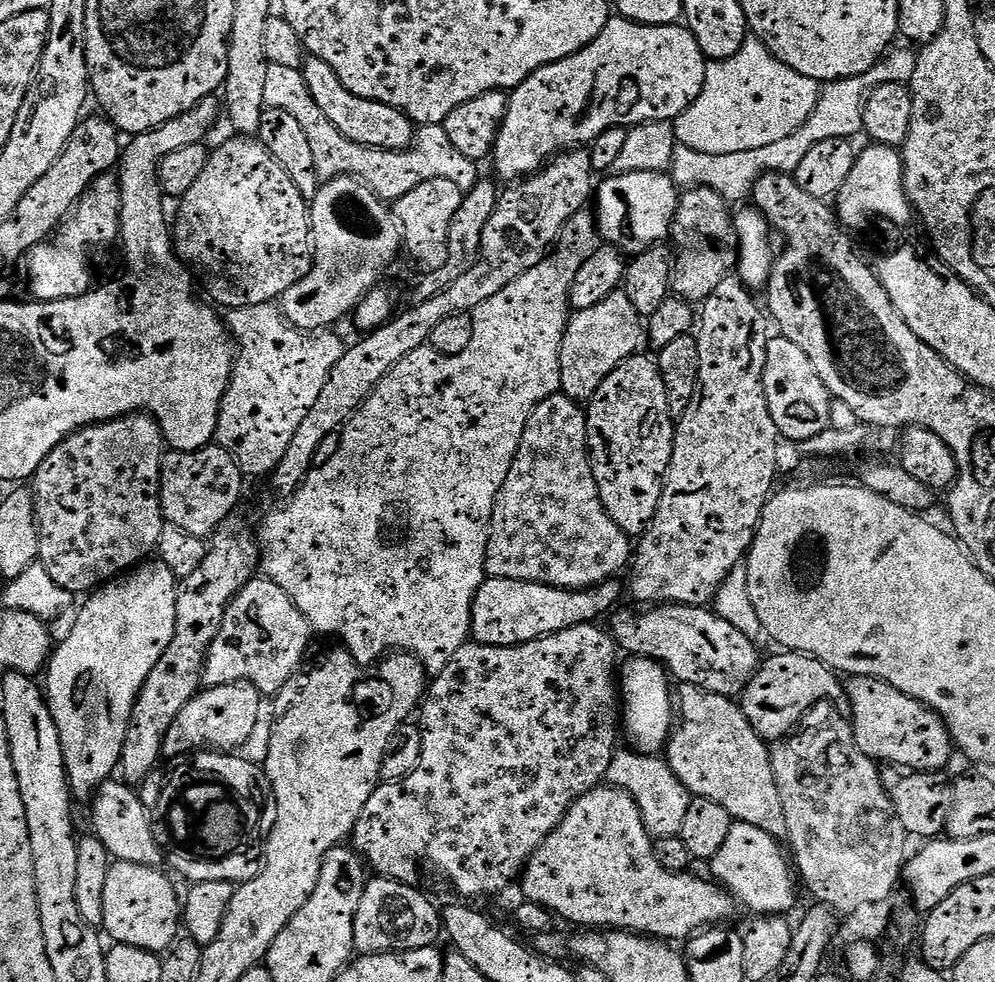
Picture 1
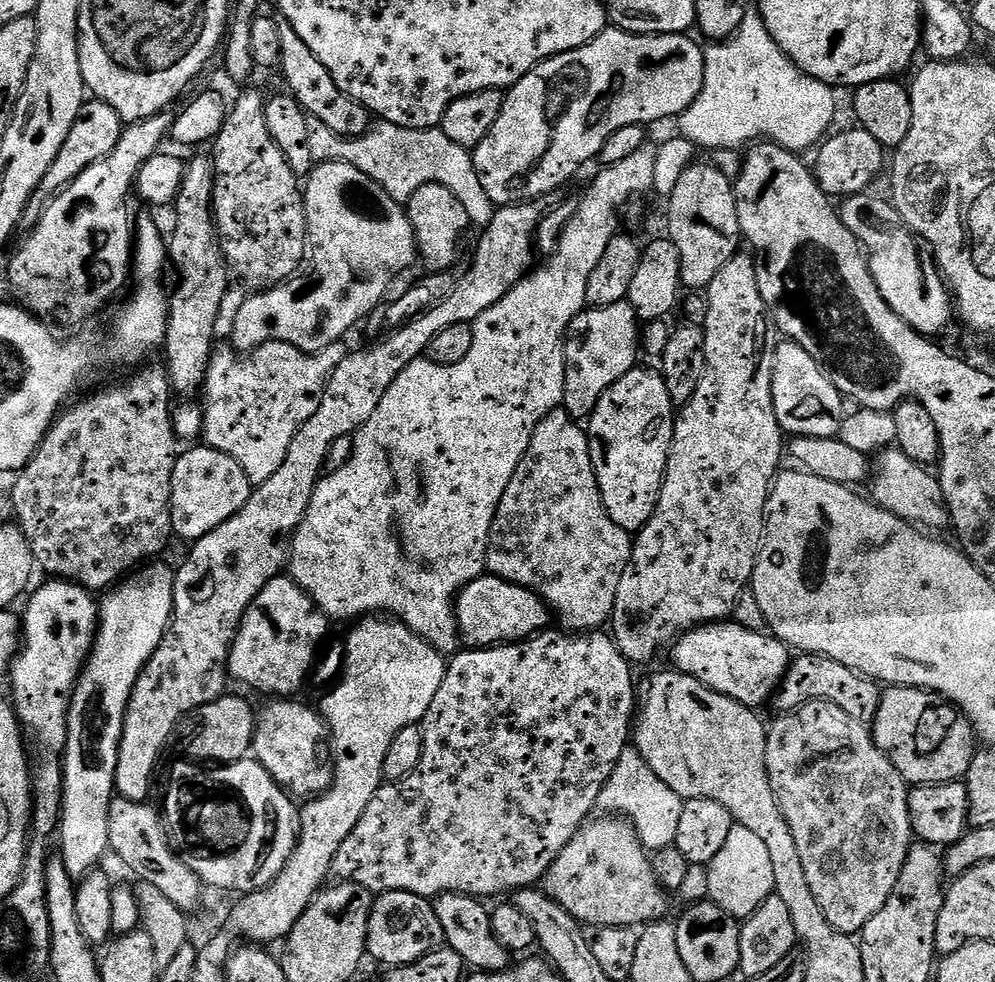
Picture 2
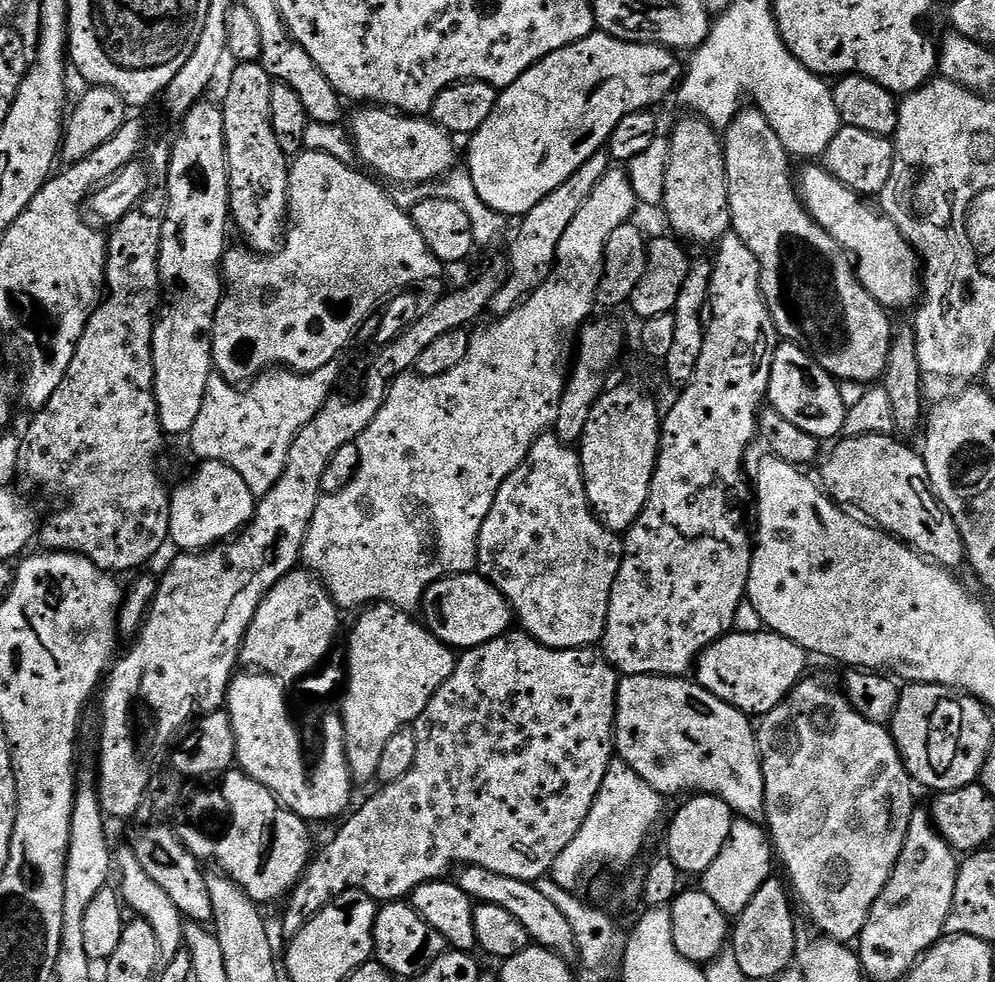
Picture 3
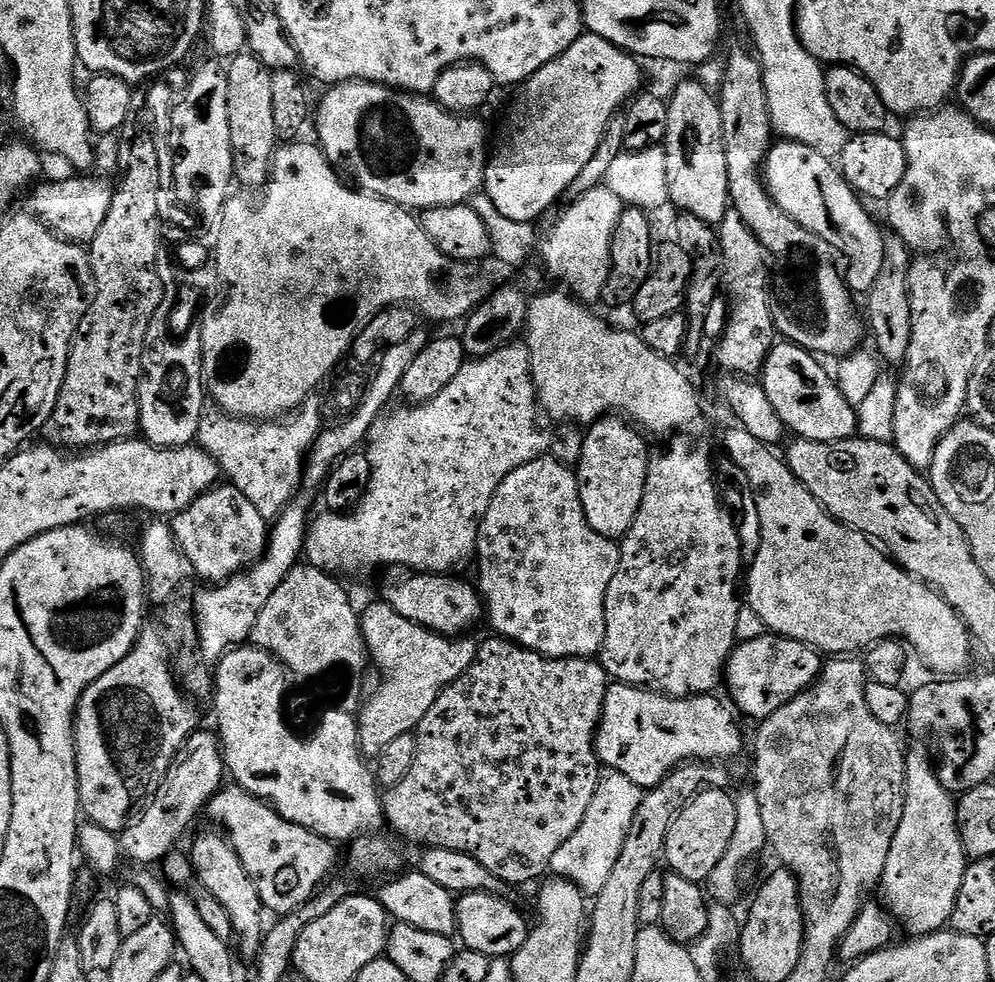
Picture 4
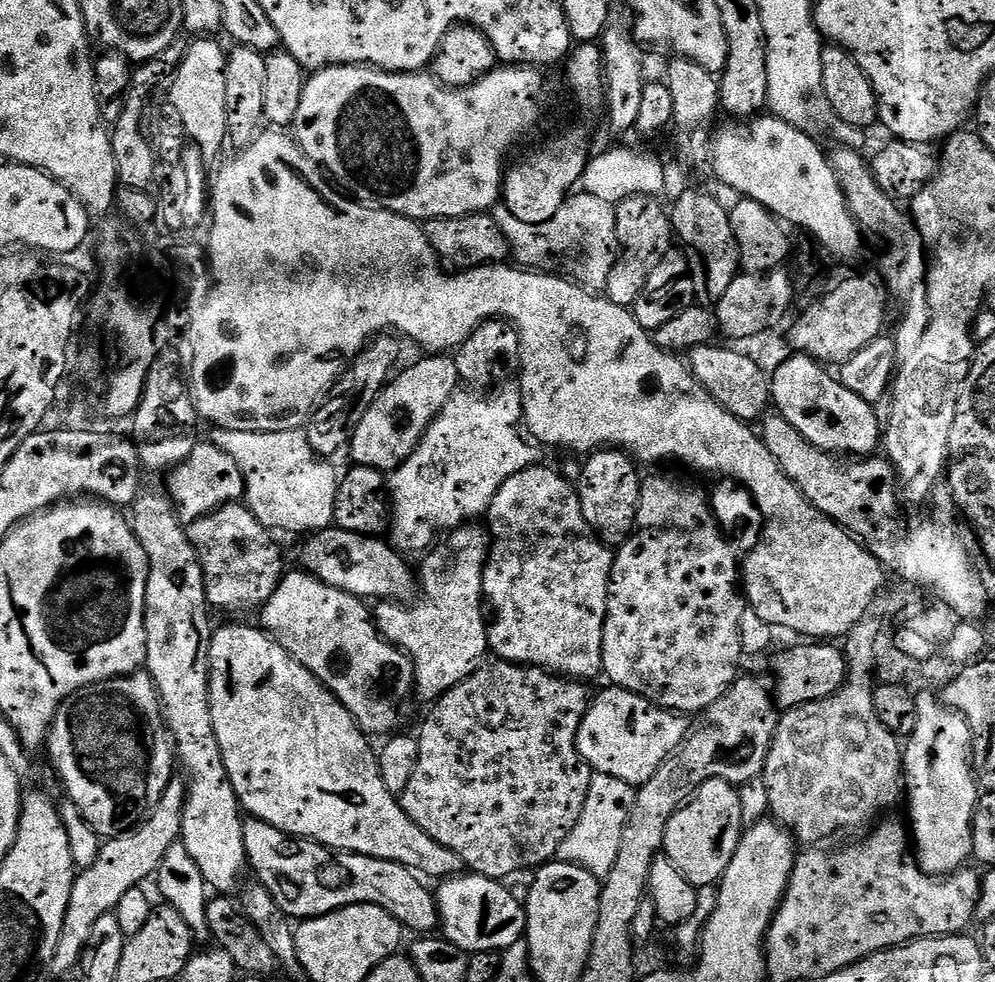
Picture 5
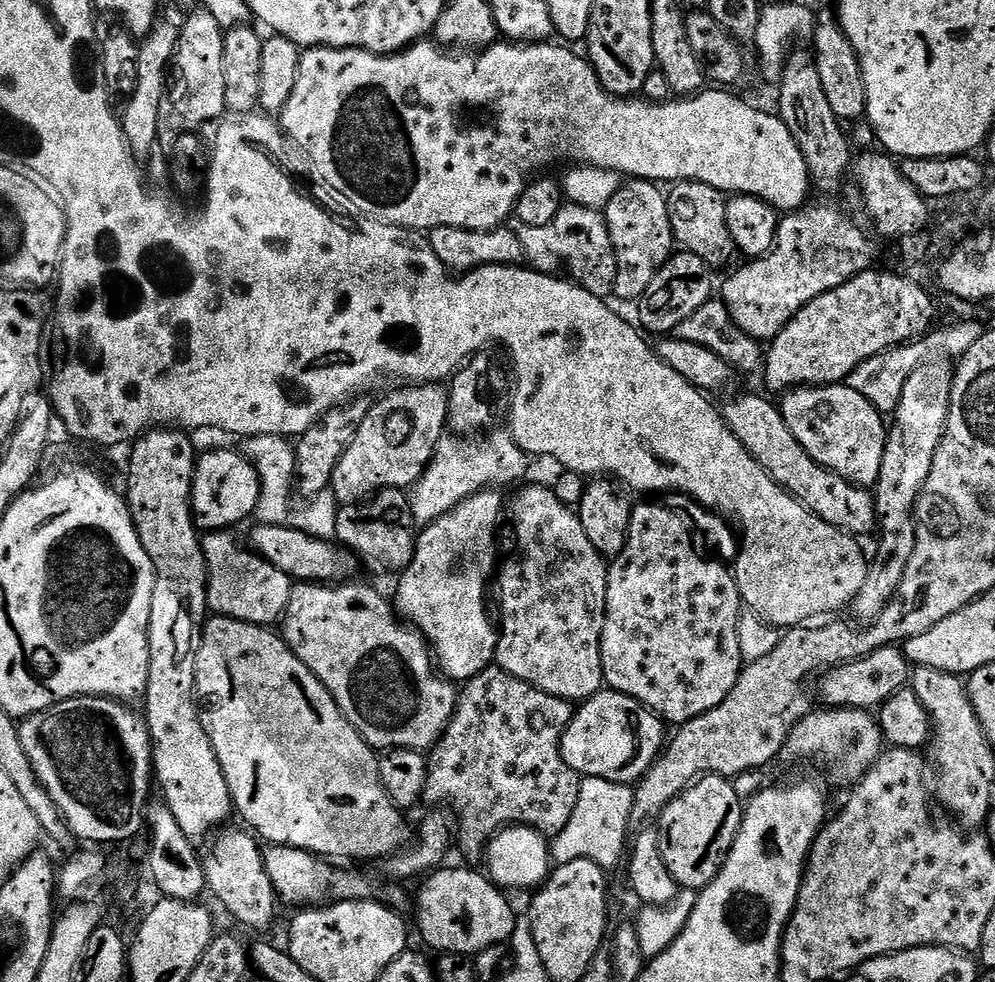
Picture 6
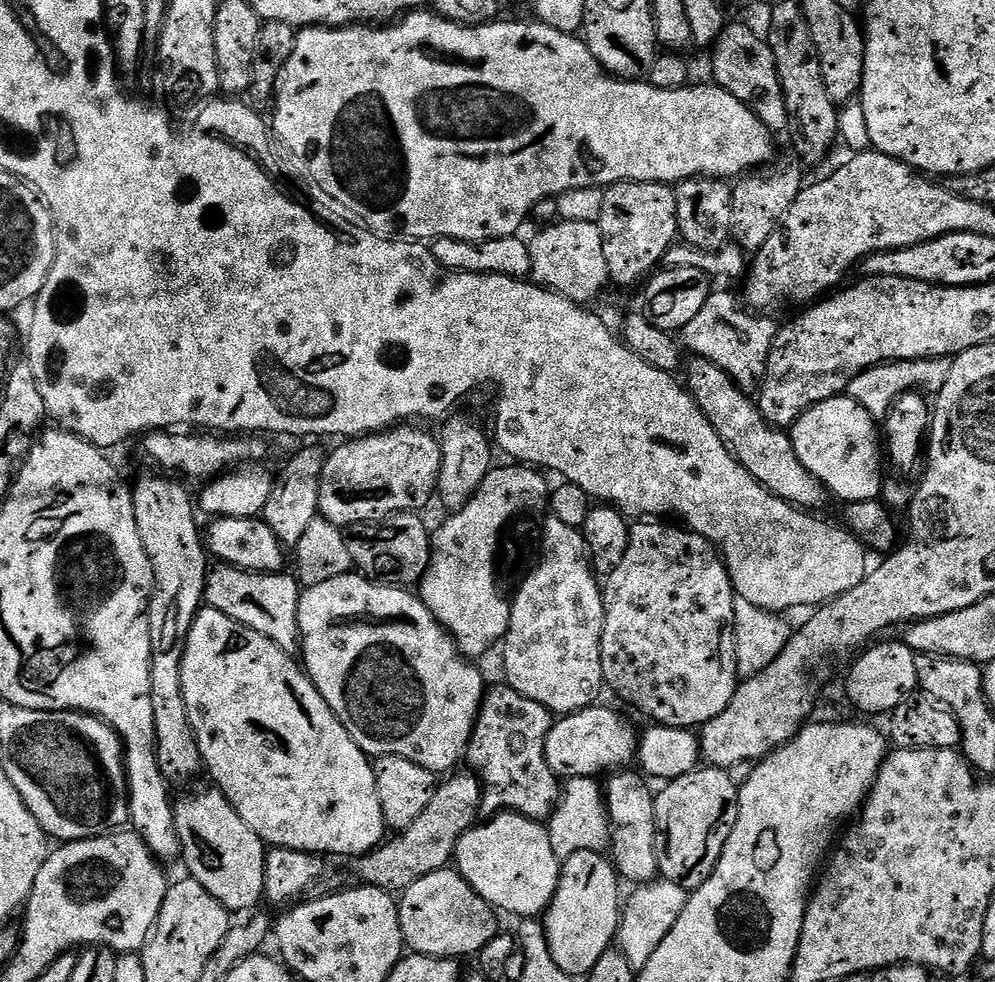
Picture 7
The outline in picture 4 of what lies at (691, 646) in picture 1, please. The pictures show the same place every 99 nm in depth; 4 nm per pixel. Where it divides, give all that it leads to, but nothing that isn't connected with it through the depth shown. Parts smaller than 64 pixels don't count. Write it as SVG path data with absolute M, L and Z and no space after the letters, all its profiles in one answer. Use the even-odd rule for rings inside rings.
M765 634L745 644L737 643L728 655L723 683L726 688L728 684L734 708L736 703L735 711L741 717L749 716L753 722L759 722L774 714L774 710L782 710L782 706L786 706L786 702L790 702L798 694L808 691L820 675L821 667L821 653L808 644L785 636Z

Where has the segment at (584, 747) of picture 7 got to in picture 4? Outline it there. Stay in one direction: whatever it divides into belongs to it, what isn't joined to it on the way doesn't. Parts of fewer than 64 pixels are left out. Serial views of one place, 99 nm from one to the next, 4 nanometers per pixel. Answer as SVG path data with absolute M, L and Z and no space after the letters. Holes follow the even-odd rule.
M609 683L606 702L604 703L602 718L600 719L600 727L596 729L596 755L600 757L601 765L604 768L613 768L622 774L626 774L626 778L630 778L630 782L634 782L639 788L647 790L658 786L662 782L662 778L666 778L672 769L680 767L681 764L687 764L689 762L728 762L724 760L738 755L740 747L744 744L744 740L740 737L739 726L736 725L737 717L730 711L727 703L724 705L722 701L715 700L716 698L712 694L706 696L663 696L661 692L649 692L648 689L636 688L633 684Z

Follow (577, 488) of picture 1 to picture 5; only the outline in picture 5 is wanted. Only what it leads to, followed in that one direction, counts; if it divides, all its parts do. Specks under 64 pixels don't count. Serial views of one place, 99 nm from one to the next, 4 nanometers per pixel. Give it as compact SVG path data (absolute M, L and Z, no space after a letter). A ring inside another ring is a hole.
M533 466L526 470L518 470L494 494L486 513L486 535L490 541L488 558L484 565L484 598L487 607L496 617L491 617L488 624L488 647L493 657L509 660L511 664L526 664L530 668L543 668L544 671L565 677L577 682L589 682L597 675L601 675L604 663L602 662L602 638L604 637L604 623L608 609L608 587L612 581L612 561L614 552L609 545L604 544L593 536L586 518L582 518L582 502L577 485L564 475L563 471L552 468Z

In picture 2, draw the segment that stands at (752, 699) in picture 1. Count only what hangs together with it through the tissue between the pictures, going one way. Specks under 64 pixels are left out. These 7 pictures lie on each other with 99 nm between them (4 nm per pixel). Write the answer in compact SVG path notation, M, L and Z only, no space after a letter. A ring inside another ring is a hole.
M800 654L789 663L784 679L775 693L774 705L776 704L777 713L787 714L796 711L803 704L809 704L811 700L833 700L838 707L846 710L851 720L868 726L878 712L881 691L881 685L877 681L842 666L842 662L834 662L825 656Z

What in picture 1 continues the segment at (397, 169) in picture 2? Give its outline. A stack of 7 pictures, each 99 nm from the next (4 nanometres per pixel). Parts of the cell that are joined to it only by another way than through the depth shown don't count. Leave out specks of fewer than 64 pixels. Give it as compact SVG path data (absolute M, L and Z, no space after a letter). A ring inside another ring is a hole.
M270 64L265 83L264 107L294 114L294 119L301 124L302 131L310 142L310 150L314 154L314 170L318 170L321 181L333 180L339 176L355 176L385 202L395 202L402 198L402 194L410 194L414 186L422 186L422 182L430 182L434 178L446 178L446 182L454 182L454 186L458 186L458 190L464 193L477 182L477 161L464 157L450 143L443 124L417 127L416 139L412 145L397 152L350 142L350 138L338 134L330 118L318 110L318 102L314 102L314 98L310 98L310 90L306 90L306 78L301 69Z

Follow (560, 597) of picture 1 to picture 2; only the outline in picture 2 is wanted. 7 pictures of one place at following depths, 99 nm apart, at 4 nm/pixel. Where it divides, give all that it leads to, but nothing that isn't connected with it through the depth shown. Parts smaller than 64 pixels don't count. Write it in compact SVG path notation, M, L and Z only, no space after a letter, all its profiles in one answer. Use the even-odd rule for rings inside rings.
M491 574L480 576L461 590L454 605L456 630L468 648L490 648L497 644L515 644L547 629L550 609L540 595Z

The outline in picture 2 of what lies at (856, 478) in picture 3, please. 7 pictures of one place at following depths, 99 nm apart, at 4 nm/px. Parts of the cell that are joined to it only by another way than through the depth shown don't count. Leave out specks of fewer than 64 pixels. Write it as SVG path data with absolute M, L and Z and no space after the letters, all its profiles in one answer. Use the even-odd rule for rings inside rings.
M895 446L885 448L875 459L870 464L870 499L873 504L902 518L907 524L915 524L924 530L940 528L949 523L950 517L939 479L933 473L931 476L928 473L931 471L925 465L906 458L906 454L902 454Z

